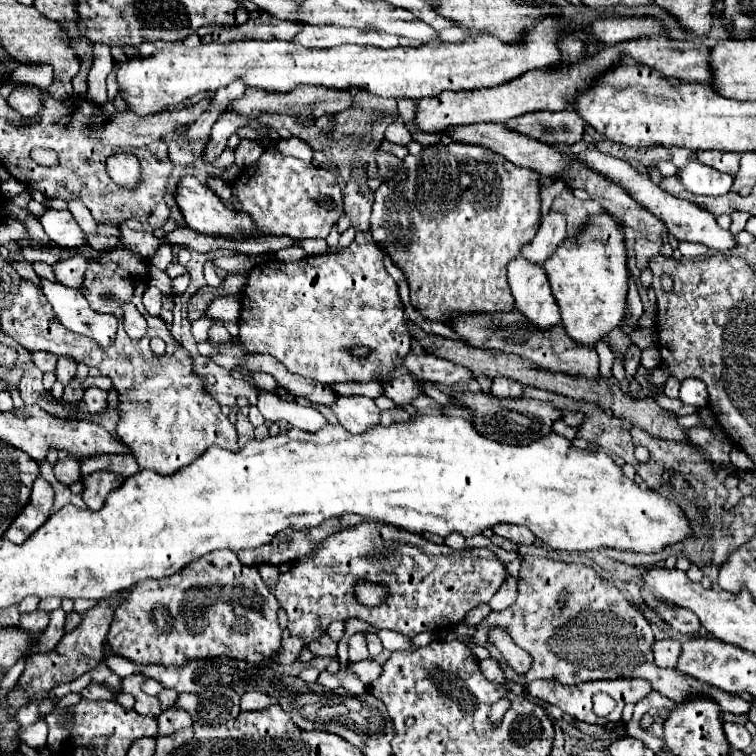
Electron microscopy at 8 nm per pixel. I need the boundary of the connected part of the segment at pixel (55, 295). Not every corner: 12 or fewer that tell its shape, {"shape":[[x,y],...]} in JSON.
{"shape":[[42,279],[66,329],[114,343],[118,319],[92,311],[80,289]]}

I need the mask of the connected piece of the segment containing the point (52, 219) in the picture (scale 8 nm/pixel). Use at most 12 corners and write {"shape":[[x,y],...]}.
{"shape":[[48,209],[40,217],[46,235],[62,247],[86,247],[70,211]]}

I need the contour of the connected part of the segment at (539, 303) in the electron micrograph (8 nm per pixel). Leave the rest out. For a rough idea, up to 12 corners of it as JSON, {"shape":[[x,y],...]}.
{"shape":[[510,261],[516,311],[538,331],[560,325],[542,267]]}

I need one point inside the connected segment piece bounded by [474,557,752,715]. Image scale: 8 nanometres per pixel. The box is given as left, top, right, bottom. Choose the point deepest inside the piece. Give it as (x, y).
(558, 641)

